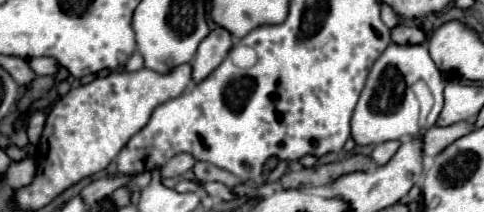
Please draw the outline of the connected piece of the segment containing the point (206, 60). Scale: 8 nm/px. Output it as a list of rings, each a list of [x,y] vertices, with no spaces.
[[[221,27],[211,31],[207,39],[203,39],[203,43],[199,45],[199,51],[195,53],[195,61],[191,63],[193,81],[199,83],[207,75],[211,75],[211,71],[215,71],[215,67],[219,67],[219,63],[227,57],[231,47],[233,47],[233,37],[229,31]]]

